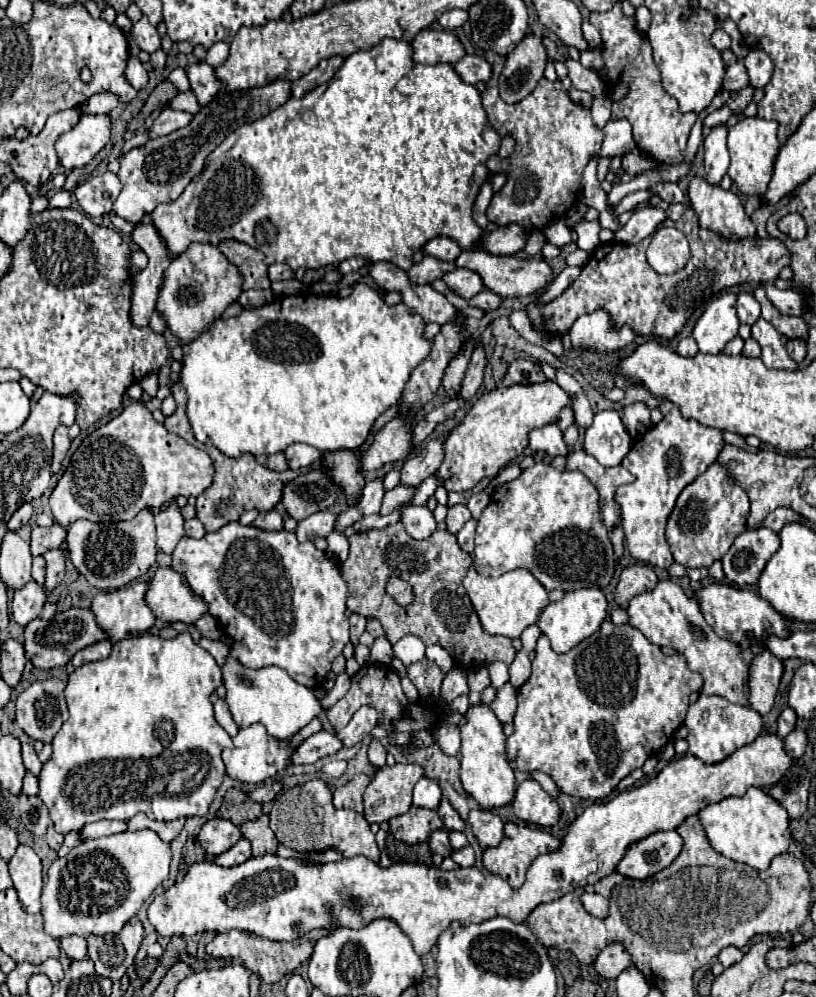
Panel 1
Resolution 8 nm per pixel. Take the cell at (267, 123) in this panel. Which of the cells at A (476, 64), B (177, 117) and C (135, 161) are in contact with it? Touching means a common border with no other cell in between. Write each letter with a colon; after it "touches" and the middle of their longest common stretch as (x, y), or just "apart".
A: touches (460, 77)
B: apart
C: touches (215, 148)

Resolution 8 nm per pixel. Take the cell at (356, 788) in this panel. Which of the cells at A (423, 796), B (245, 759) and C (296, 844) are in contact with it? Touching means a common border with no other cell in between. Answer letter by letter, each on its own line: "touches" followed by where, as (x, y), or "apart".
A: apart
B: apart
C: touches (343, 808)

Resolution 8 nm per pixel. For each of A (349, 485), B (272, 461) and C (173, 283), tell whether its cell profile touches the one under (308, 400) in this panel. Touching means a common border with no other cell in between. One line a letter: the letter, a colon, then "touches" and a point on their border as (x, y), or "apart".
A: touches (339, 449)
B: touches (271, 454)
C: touches (203, 331)

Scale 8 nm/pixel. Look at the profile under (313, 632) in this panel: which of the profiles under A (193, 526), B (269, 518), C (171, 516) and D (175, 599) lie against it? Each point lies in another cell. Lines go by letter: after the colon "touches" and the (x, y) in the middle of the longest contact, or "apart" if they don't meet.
A: touches (196, 537)
B: touches (267, 529)
C: touches (177, 544)
D: touches (190, 587)

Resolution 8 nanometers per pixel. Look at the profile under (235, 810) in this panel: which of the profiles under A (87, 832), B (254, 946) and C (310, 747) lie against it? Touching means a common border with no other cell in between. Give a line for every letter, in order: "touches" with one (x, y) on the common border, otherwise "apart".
A: apart
B: apart
C: apart

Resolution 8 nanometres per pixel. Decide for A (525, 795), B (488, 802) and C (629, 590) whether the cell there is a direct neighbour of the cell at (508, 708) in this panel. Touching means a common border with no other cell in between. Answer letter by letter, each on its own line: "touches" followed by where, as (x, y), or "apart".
A: apart
B: touches (495, 715)
C: apart

